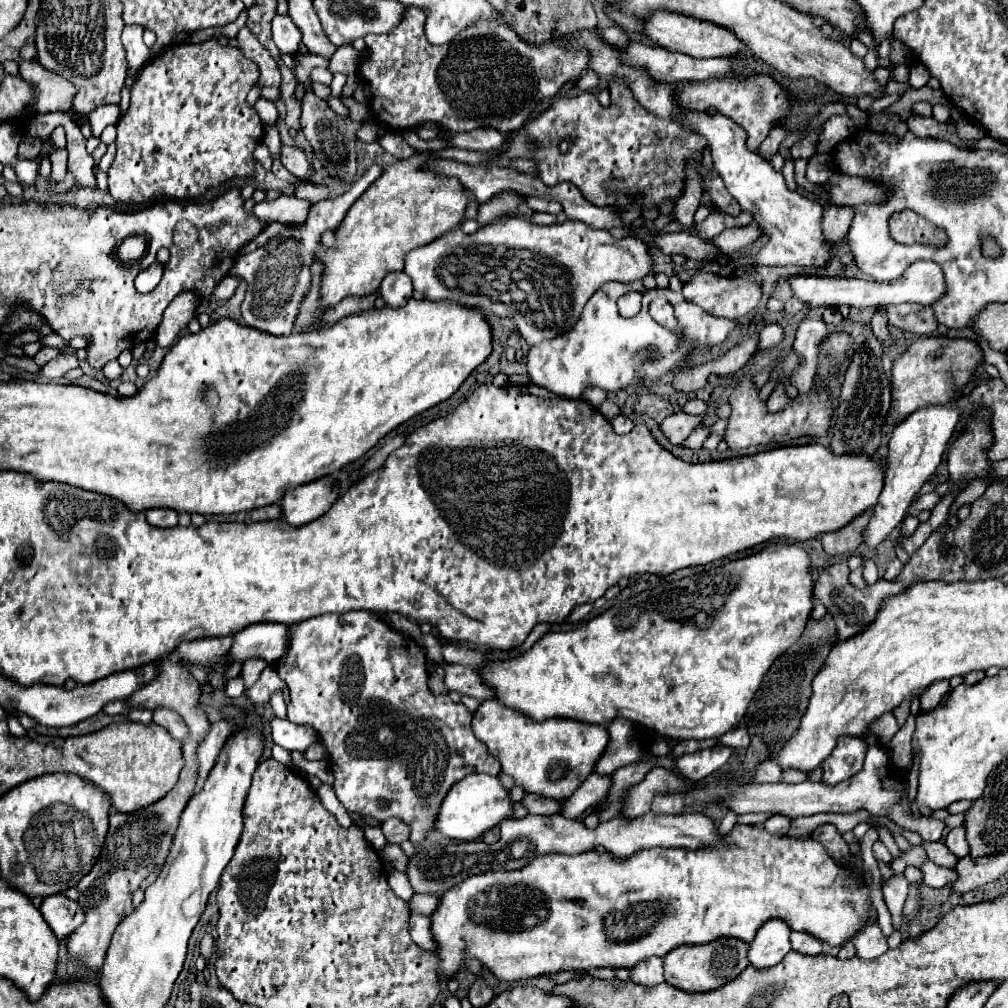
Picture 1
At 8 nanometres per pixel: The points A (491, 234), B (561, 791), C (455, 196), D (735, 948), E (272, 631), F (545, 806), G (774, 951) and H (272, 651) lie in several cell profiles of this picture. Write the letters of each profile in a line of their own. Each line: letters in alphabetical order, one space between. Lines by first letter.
A
B
C
D
E H
F
G

